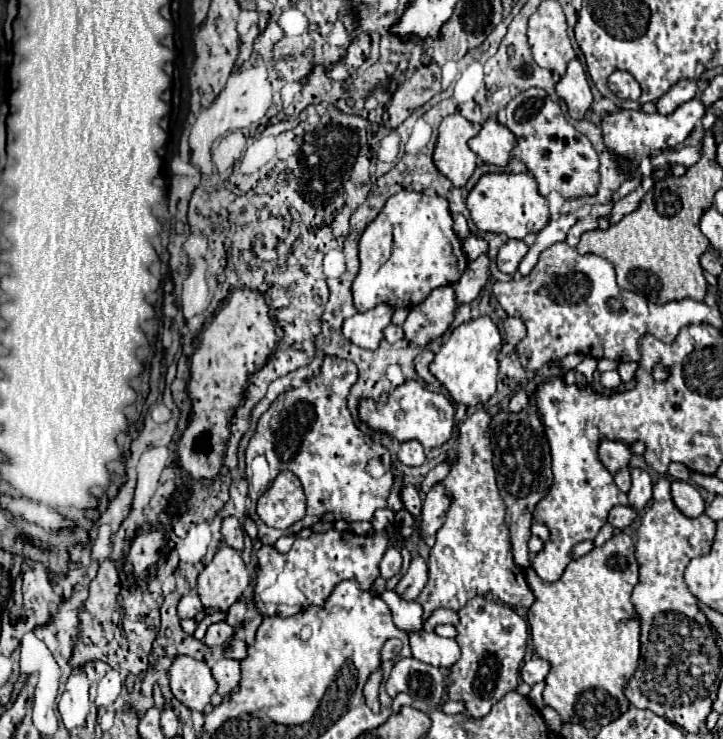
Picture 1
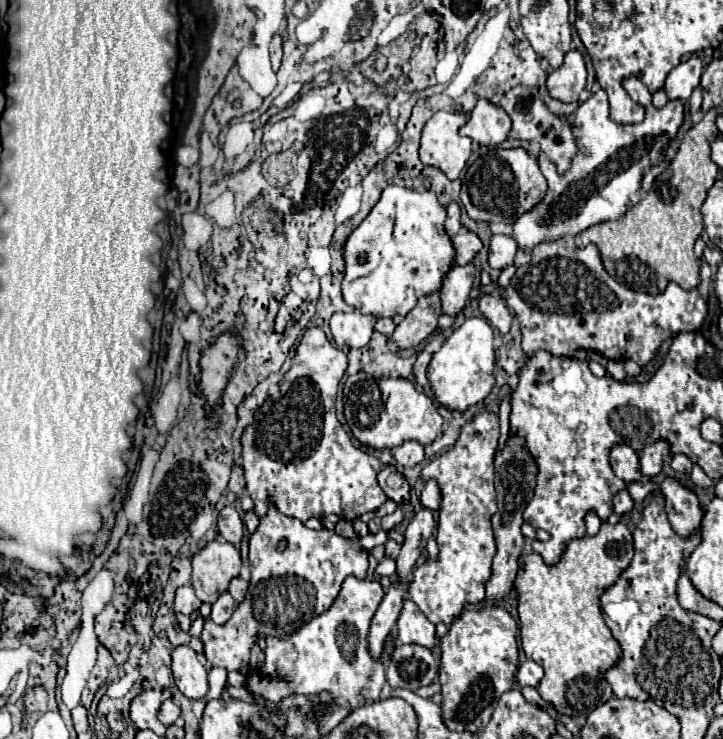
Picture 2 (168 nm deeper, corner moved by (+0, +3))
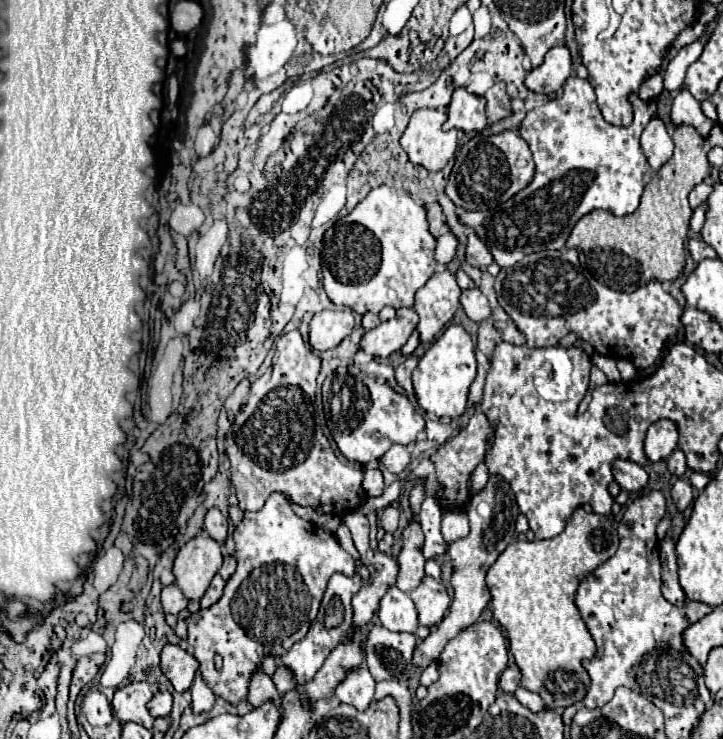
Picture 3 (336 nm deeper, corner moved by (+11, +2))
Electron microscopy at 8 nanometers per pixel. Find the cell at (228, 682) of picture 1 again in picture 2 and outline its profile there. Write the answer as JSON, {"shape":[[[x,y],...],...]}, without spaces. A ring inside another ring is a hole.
{"shape":[[[211,669],[209,671],[209,691],[207,691],[207,699],[219,699],[221,693],[223,693],[223,687],[225,687],[225,681],[227,681],[227,671],[225,669]]]}

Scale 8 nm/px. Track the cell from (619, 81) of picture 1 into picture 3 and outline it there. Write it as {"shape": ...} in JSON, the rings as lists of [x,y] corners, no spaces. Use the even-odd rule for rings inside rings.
{"shape":[[[568,78],[564,88],[556,96],[550,96],[546,104],[526,114],[520,128],[520,136],[528,142],[534,156],[534,180],[528,184],[528,188],[512,196],[512,200],[502,204],[494,214],[490,210],[460,214],[460,220],[474,228],[474,232],[488,244],[500,268],[510,268],[520,262],[526,254],[540,252],[544,248],[564,250],[564,244],[574,224],[594,210],[608,210],[614,216],[626,216],[638,208],[642,190],[652,176],[652,168],[646,164],[644,154],[640,154],[640,134],[646,124],[656,116],[658,102],[644,102],[638,98],[636,92],[630,92],[628,100],[634,108],[634,122],[628,128],[614,128],[602,120],[590,82],[580,78]]]}

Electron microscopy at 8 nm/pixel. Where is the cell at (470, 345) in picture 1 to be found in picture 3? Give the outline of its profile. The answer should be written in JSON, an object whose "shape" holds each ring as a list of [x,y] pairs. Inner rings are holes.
{"shape":[[[450,324],[444,334],[426,350],[426,354],[420,358],[418,366],[412,372],[414,392],[422,410],[450,418],[458,418],[464,412],[470,384],[476,378],[474,350],[476,348],[470,334],[460,324]]]}

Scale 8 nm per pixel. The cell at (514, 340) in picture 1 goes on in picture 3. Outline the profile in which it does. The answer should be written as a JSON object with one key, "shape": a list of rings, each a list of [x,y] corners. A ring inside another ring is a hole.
{"shape":[[[474,288],[474,290],[464,290],[460,302],[462,302],[462,308],[464,308],[466,316],[468,316],[470,320],[478,322],[478,324],[484,322],[484,320],[488,320],[490,314],[492,314],[490,304],[488,304],[488,298],[486,298],[478,288]]]}

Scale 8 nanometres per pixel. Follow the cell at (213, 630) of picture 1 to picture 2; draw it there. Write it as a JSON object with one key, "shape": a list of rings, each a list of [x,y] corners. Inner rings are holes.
{"shape":[[[225,591],[215,603],[213,603],[213,611],[211,611],[211,619],[219,625],[223,625],[231,615],[233,615],[233,609],[235,609],[235,599],[231,597],[229,591]]]}

